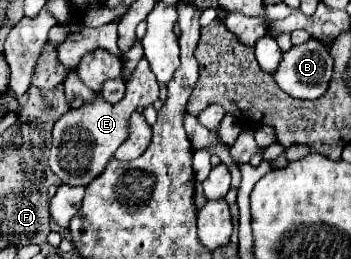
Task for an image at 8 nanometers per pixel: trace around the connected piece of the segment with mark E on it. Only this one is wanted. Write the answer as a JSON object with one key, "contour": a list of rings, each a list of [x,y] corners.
{"contour":[[[140,60],[130,82],[126,84],[126,94],[118,104],[108,104],[102,94],[96,94],[92,102],[82,104],[78,110],[68,110],[60,116],[52,128],[50,146],[50,168],[68,186],[88,186],[94,178],[104,172],[106,164],[118,150],[118,146],[128,138],[128,120],[136,108],[146,108],[158,100],[158,82],[148,68],[148,60]]]}

